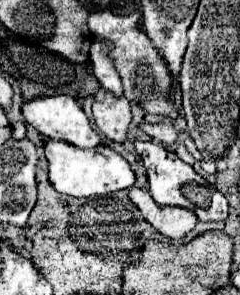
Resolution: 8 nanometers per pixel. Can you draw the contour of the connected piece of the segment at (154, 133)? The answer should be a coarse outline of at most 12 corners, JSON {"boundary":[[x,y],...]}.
{"boundary":[[172,122],[140,126],[154,142],[174,144],[178,132]]}

